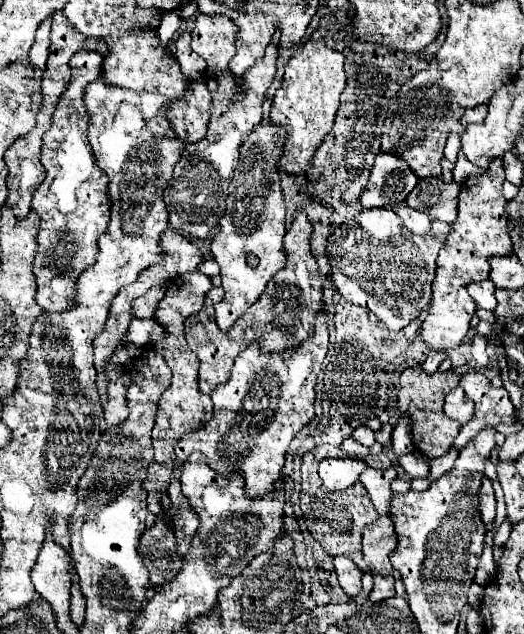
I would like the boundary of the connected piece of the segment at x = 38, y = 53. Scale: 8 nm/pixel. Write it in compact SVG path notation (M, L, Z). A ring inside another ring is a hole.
M43 22L37 32L35 32L35 44L31 46L31 52L29 52L29 60L33 66L37 68L45 68L45 60L47 60L47 54L49 54L49 22Z

